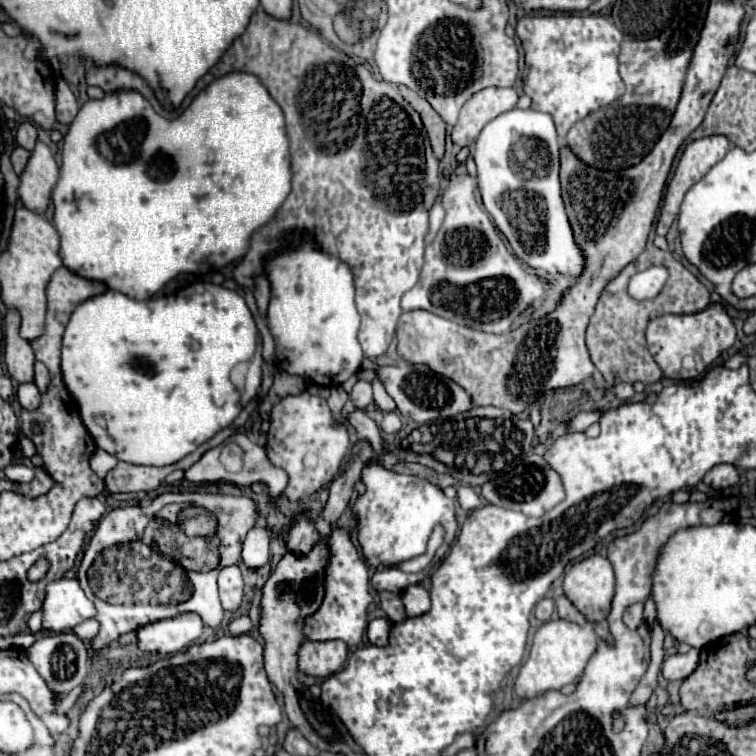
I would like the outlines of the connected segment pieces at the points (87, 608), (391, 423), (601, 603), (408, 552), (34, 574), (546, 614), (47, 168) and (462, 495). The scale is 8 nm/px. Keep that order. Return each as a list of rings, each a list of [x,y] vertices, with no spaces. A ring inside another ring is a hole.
[[[63,577],[61,581],[51,581],[45,587],[43,601],[43,629],[61,633],[79,625],[81,621],[95,615],[93,603],[85,597],[77,579]]]
[[[393,411],[393,413],[385,413],[383,421],[381,421],[381,431],[383,433],[397,433],[401,429],[401,417]]]
[[[591,555],[575,563],[563,579],[565,597],[593,623],[609,615],[615,577],[609,559]]]
[[[373,463],[363,469],[363,483],[367,487],[365,495],[361,495],[355,501],[355,513],[359,517],[359,543],[363,547],[363,555],[367,557],[369,565],[377,567],[381,563],[401,563],[409,561],[413,557],[419,557],[427,549],[427,541],[435,529],[435,525],[441,525],[445,529],[443,545],[437,549],[433,563],[421,571],[421,573],[403,573],[397,569],[387,569],[371,577],[371,585],[377,591],[391,591],[391,593],[403,593],[409,585],[415,585],[421,581],[423,575],[431,571],[435,563],[443,559],[443,555],[449,551],[455,535],[457,535],[457,519],[455,519],[455,501],[446,497],[443,491],[419,477],[401,475],[397,471],[387,471],[381,465]]]
[[[39,561],[39,563],[35,563],[31,569],[29,569],[29,573],[27,573],[27,577],[29,577],[29,581],[39,581],[39,579],[43,579],[43,575],[47,573],[47,569],[49,569],[49,565],[47,565],[47,561]]]
[[[541,599],[539,603],[537,603],[537,607],[535,607],[535,617],[543,623],[543,621],[549,621],[551,617],[553,617],[553,613],[555,613],[555,603],[553,603],[553,599]]]
[[[37,141],[25,165],[25,171],[21,175],[19,199],[23,201],[23,205],[29,211],[43,213],[49,205],[51,189],[57,183],[57,177],[59,177],[59,171],[51,149],[45,143]]]
[[[459,485],[457,487],[457,495],[459,495],[459,501],[461,501],[461,505],[465,507],[465,509],[473,509],[473,507],[477,507],[479,503],[477,503],[477,495],[473,493],[473,489],[469,487],[469,485]]]

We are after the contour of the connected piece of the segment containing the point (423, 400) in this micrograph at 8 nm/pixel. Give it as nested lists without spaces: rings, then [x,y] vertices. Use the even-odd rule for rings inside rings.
[[[369,361],[371,367],[365,369],[375,369],[379,379],[383,381],[387,393],[395,399],[397,409],[405,419],[413,419],[417,423],[433,421],[439,417],[453,417],[457,413],[471,411],[475,407],[473,399],[467,395],[463,387],[459,387],[453,379],[445,379],[443,375],[431,371],[427,365],[385,365],[379,367],[373,361]]]

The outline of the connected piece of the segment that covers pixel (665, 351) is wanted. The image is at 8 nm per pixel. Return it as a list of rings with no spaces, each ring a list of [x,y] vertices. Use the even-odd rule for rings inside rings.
[[[713,303],[705,311],[695,313],[695,315],[663,315],[663,317],[657,317],[647,327],[647,347],[653,353],[653,359],[661,367],[663,375],[671,381],[687,381],[687,379],[701,377],[709,369],[709,365],[721,355],[721,351],[729,349],[733,345],[733,341],[735,341],[735,325],[733,325],[731,317],[723,309],[723,305],[713,305]],[[685,357],[691,357],[693,365],[683,365]]]

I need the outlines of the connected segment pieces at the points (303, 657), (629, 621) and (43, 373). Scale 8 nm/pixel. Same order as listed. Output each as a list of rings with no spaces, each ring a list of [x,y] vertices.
[[[305,641],[297,653],[299,671],[313,677],[329,677],[337,673],[347,659],[347,645],[343,641]]]
[[[633,603],[623,615],[623,621],[629,629],[637,629],[643,623],[643,603]]]
[[[35,361],[35,385],[39,391],[45,391],[49,385],[49,371],[41,361]]]

